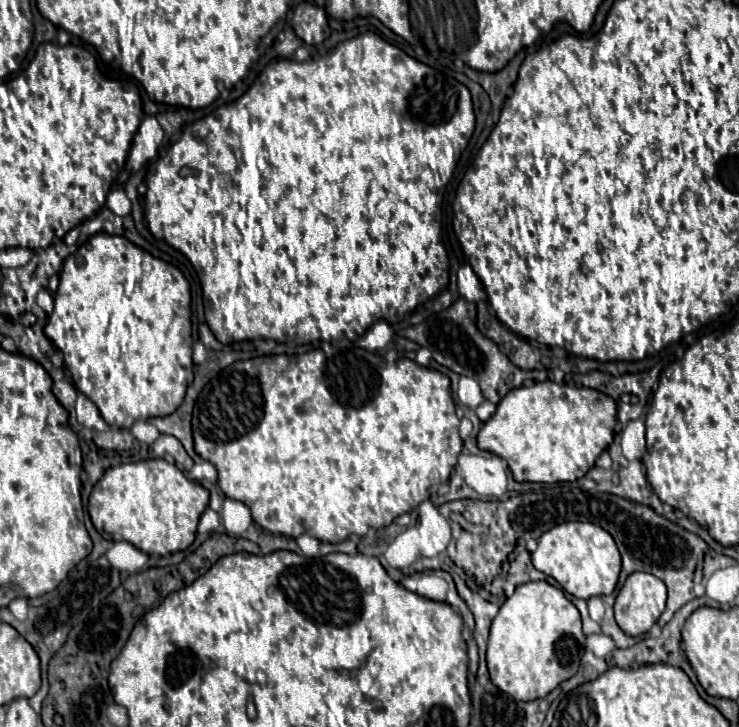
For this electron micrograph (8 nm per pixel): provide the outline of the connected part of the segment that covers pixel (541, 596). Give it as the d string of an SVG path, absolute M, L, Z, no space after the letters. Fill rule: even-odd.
M546 580L526 582L516 586L516 592L500 606L496 618L492 620L490 640L488 640L488 670L490 678L498 688L510 692L514 700L536 700L552 692L560 682L576 674L580 656L584 652L584 634L578 608L564 596L564 592Z

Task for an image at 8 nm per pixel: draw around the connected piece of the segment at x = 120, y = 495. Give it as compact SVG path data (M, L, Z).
M154 458L108 468L92 488L88 512L94 528L110 540L126 540L146 554L186 550L194 542L200 514L208 506L208 490L188 480L174 464Z

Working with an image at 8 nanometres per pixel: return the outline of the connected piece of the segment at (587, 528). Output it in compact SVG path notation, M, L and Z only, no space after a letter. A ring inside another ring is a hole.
M562 522L538 538L532 564L536 570L552 576L568 594L588 600L592 596L612 594L622 562L614 538L604 528L592 522Z

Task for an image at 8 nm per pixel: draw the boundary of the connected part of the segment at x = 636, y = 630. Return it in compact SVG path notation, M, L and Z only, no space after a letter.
M632 572L616 596L616 622L628 636L646 634L664 612L664 604L664 582L648 572Z

